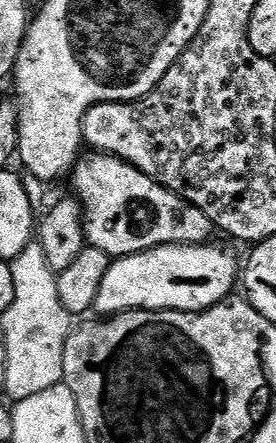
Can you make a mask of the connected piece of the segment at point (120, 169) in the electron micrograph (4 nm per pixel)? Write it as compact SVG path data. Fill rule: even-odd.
M94 150L86 154L76 159L69 181L81 205L83 231L90 247L118 258L166 244L206 244L212 239L212 222L197 206L185 202L124 160Z

